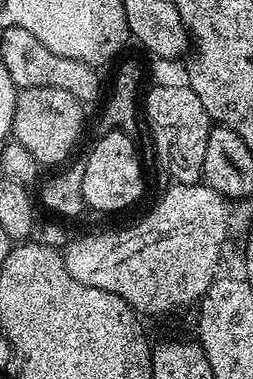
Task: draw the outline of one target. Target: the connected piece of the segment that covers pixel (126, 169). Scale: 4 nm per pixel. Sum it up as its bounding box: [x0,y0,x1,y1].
[81,131,146,212]

